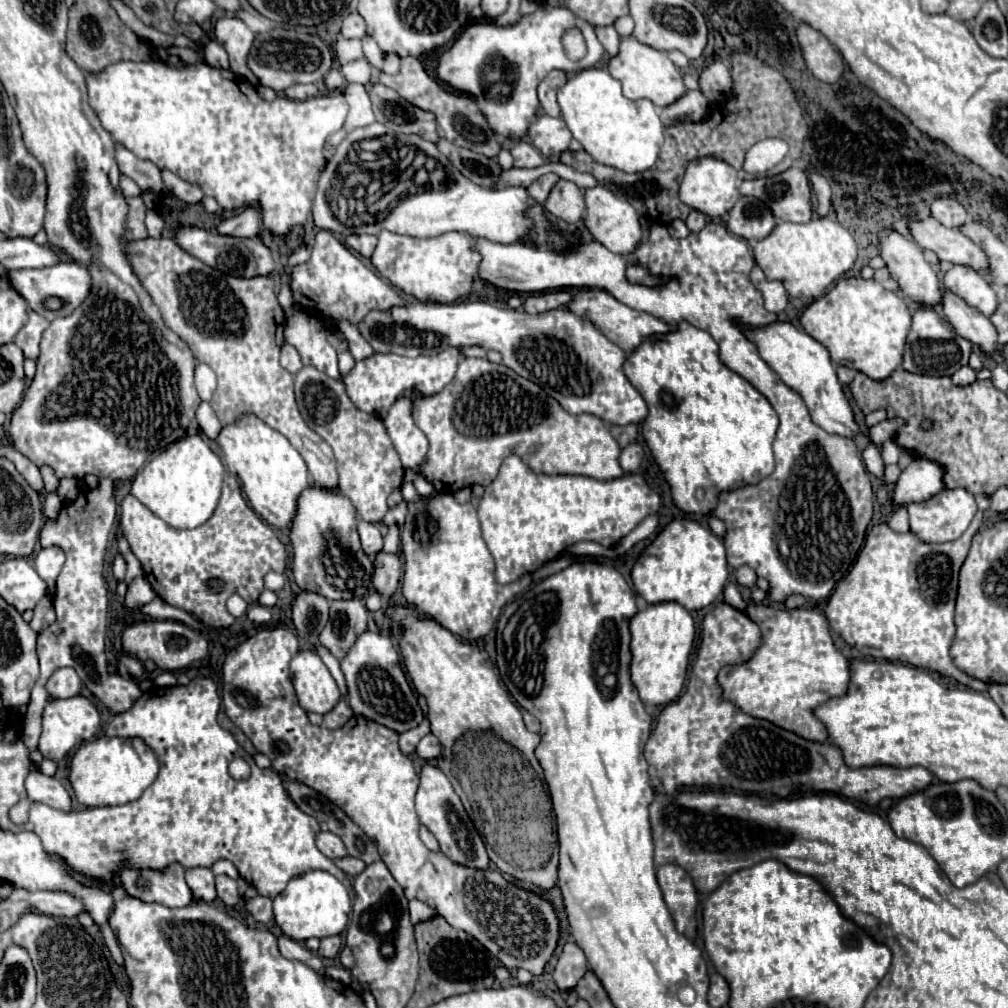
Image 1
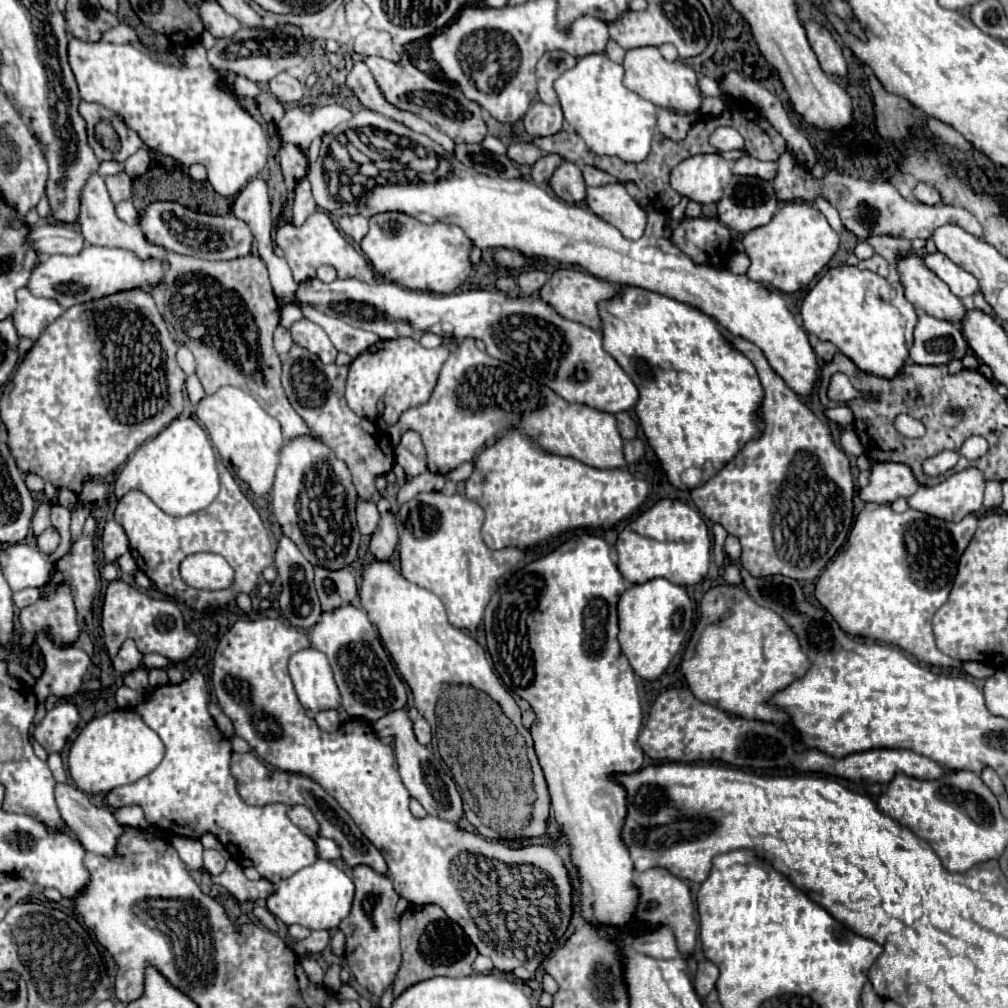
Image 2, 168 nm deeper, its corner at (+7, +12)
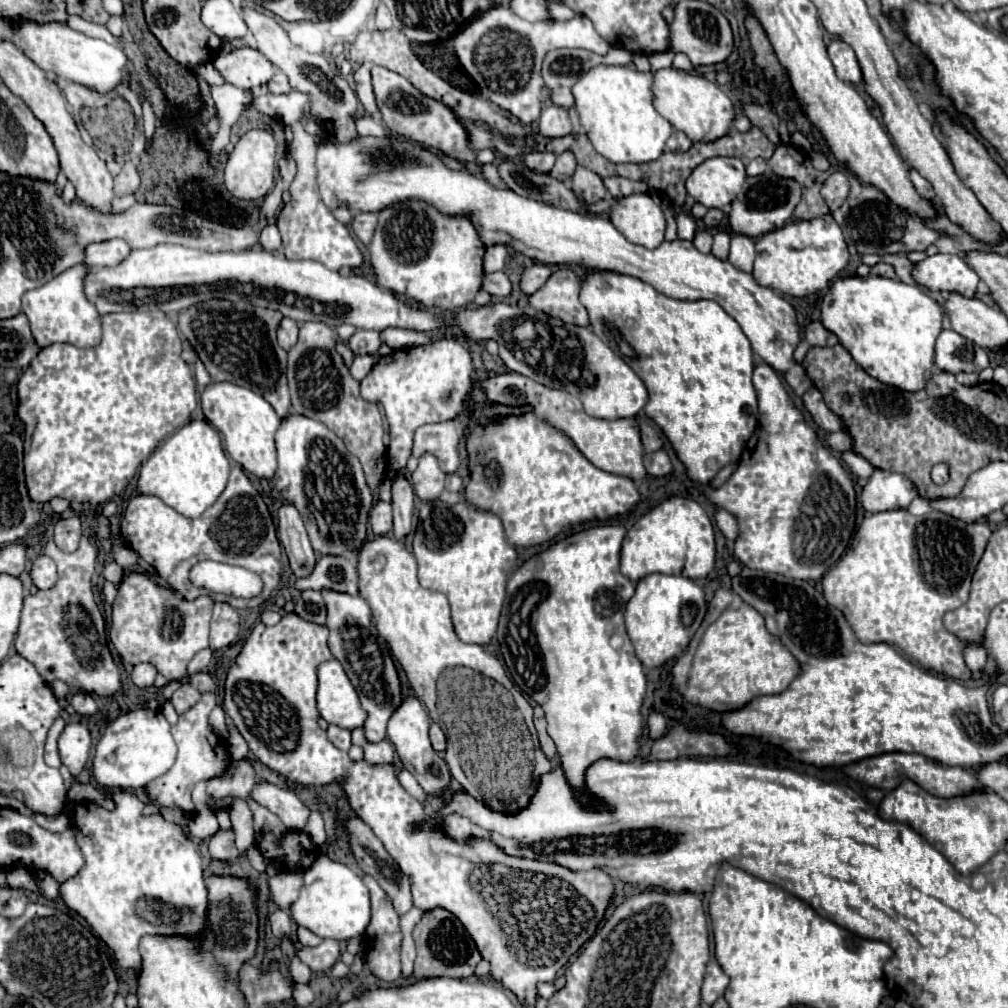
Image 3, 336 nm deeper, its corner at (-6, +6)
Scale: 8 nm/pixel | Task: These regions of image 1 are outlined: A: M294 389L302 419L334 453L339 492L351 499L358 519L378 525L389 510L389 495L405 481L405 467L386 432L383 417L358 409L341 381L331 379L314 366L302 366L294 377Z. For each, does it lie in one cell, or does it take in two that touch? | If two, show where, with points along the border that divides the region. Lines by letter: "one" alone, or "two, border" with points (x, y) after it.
A: one

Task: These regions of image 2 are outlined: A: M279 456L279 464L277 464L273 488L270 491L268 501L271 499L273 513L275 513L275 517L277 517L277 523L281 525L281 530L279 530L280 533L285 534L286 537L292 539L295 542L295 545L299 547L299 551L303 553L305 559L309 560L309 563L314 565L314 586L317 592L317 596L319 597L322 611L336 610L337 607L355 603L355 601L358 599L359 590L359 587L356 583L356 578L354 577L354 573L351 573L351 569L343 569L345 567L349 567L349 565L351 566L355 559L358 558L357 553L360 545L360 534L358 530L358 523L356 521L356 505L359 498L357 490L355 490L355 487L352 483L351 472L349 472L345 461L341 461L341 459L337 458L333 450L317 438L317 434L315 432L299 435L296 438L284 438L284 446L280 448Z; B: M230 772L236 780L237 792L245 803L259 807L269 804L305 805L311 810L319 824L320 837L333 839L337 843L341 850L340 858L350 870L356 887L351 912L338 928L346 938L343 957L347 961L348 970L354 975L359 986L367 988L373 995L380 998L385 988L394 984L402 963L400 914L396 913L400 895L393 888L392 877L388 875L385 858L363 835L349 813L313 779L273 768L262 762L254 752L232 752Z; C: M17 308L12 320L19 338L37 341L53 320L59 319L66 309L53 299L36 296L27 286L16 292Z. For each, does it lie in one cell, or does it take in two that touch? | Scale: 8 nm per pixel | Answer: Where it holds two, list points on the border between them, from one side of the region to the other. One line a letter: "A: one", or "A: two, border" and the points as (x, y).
A: two, border (314, 566), (323, 566), (326, 569), (342, 569)
B: two, border (350, 870), (357, 864), (366, 864), (377, 872), (387, 874)
C: one

